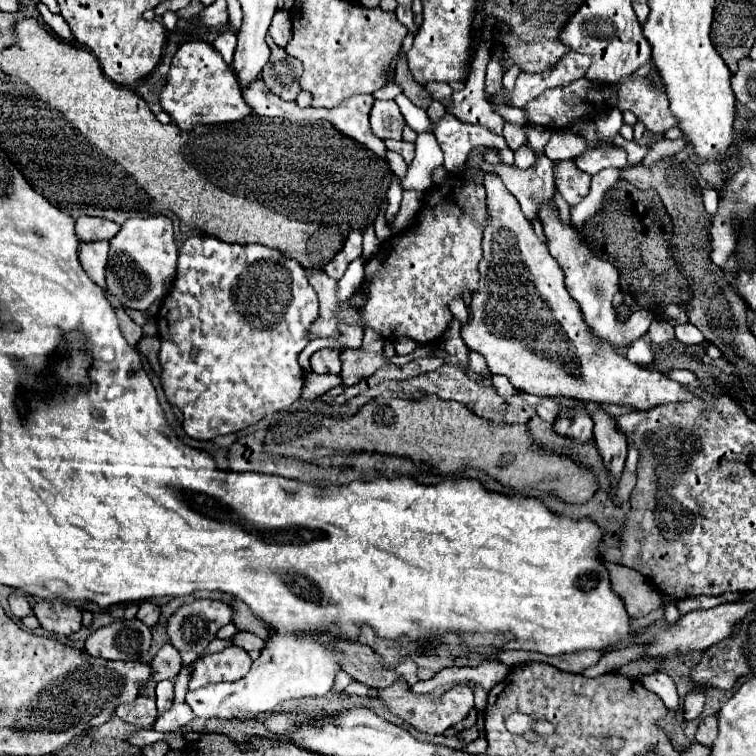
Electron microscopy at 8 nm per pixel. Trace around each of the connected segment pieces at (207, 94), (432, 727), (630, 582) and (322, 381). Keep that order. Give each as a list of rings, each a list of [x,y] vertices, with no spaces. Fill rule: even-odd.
[[[187,41],[179,47],[171,61],[167,83],[159,95],[159,101],[161,107],[171,115],[173,123],[183,131],[191,131],[193,125],[241,121],[243,117],[251,115],[241,91],[237,91],[233,69],[223,61],[221,53],[205,41]]]
[[[397,681],[387,689],[379,689],[381,701],[389,707],[389,711],[397,717],[401,717],[403,721],[411,723],[415,729],[429,733],[429,735],[437,735],[443,733],[447,727],[451,727],[453,723],[459,723],[467,717],[467,713],[473,709],[473,689],[465,683],[455,685],[453,689],[449,689],[447,693],[443,693],[441,699],[433,699],[429,695],[417,695],[409,691],[409,685],[405,681]]]
[[[605,563],[611,579],[611,589],[621,597],[625,611],[631,617],[645,617],[663,605],[661,595],[645,581],[645,577],[623,565]]]
[[[307,375],[301,397],[303,399],[313,399],[313,397],[337,387],[337,385],[341,385],[339,375]]]

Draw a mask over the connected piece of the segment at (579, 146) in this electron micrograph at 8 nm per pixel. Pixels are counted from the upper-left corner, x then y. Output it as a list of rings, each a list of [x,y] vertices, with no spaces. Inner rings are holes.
[[[559,131],[559,133],[553,133],[549,143],[545,145],[545,155],[553,161],[563,161],[563,159],[573,159],[573,155],[579,155],[587,147],[589,145],[585,143],[583,137],[571,131]]]

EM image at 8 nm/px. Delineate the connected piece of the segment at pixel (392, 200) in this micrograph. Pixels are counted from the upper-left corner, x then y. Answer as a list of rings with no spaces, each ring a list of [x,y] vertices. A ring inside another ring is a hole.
[[[393,174],[392,182],[387,192],[387,199],[388,199],[388,213],[396,214],[399,211],[400,203],[403,196],[403,188],[401,186],[400,179]]]

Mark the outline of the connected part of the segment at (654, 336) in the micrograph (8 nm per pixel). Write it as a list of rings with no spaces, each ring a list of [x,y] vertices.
[[[651,323],[651,327],[649,327],[649,331],[647,331],[647,337],[655,343],[655,345],[659,345],[659,343],[665,343],[665,341],[669,341],[669,339],[673,339],[673,327],[669,325],[669,323]]]

